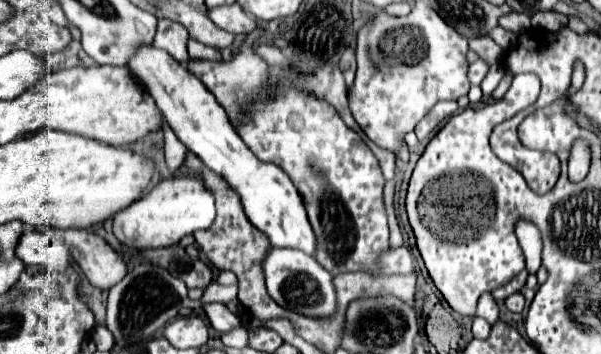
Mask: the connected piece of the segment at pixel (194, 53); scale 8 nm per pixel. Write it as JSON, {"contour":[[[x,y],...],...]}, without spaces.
{"contour":[[[193,38],[189,40],[189,56],[191,56],[191,58],[209,58],[209,60],[217,60],[217,62],[223,60],[223,56],[221,56],[219,50],[209,48],[209,46],[193,40]]]}

